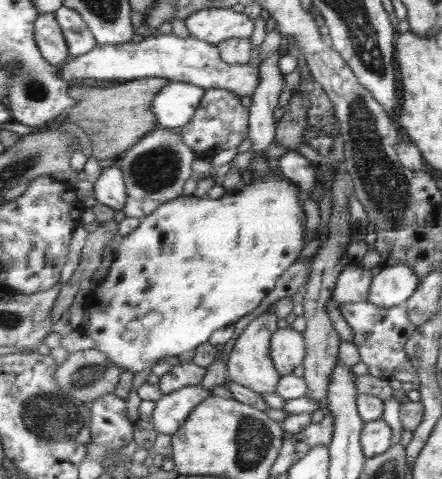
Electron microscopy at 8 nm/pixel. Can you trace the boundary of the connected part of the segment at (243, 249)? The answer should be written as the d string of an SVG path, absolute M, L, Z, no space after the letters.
M272 174L272 176L264 176L264 178L251 178L249 184L241 184L234 193L224 194L223 197L218 199L182 194L180 197L162 205L154 214L144 217L140 226L123 239L109 274L94 292L97 298L96 303L85 311L89 315L89 323L85 332L95 341L93 349L106 354L111 362L135 376L140 372L144 372L144 370L154 368L156 364L160 364L168 356L180 358L189 354L189 352L196 351L198 346L209 342L212 334L217 330L222 330L222 328L231 325L234 326L235 323L238 325L238 320L244 314L250 317L250 312L252 310L256 311L256 308L262 304L266 294L276 286L276 280L298 258L298 254L304 248L302 246L304 212L302 212L300 200L298 200L298 193L300 193L300 188L292 180Z

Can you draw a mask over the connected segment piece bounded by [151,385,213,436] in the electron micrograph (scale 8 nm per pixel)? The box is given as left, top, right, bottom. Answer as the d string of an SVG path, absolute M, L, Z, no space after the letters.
M202 385L190 386L172 392L171 394L165 394L165 398L157 402L151 418L154 426L156 426L156 430L158 430L160 434L169 434L171 436L178 433L178 430L181 430L182 426L186 424L186 421L190 419L194 410L197 410L198 406L201 406L212 395L213 393L209 392L207 388L204 388Z

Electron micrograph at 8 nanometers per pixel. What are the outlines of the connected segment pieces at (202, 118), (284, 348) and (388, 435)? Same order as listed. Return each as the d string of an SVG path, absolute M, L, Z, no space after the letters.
M209 89L194 120L181 131L186 144L197 152L215 155L234 150L249 138L249 108L242 106L240 96L228 95L223 89Z
M293 328L278 330L271 342L273 366L278 375L292 374L292 370L302 362L304 357L305 336L300 336Z
M382 418L366 422L361 430L360 444L366 458L385 453L393 444L393 428Z

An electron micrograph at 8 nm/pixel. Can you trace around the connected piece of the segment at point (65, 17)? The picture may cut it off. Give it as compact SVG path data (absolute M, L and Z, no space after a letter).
M64 6L55 13L61 22L62 30L65 31L72 55L78 57L88 54L99 45L92 28L78 10Z

